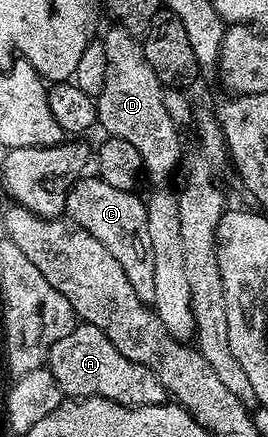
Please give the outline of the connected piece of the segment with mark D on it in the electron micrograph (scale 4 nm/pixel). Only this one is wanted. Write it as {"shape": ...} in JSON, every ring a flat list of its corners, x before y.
{"shape":[[113,28,101,38,104,55,108,59,108,75,104,75,104,91,100,91,96,99,98,125,106,128,105,132,109,136,128,139,128,143,132,143,132,147,140,151,148,177,158,181,154,183,166,183,170,172,177,165,179,168,183,153,182,145,178,142,179,130,164,107,162,80,156,75,156,71,152,71,152,63,148,63,144,55,141,40,124,28]]}

